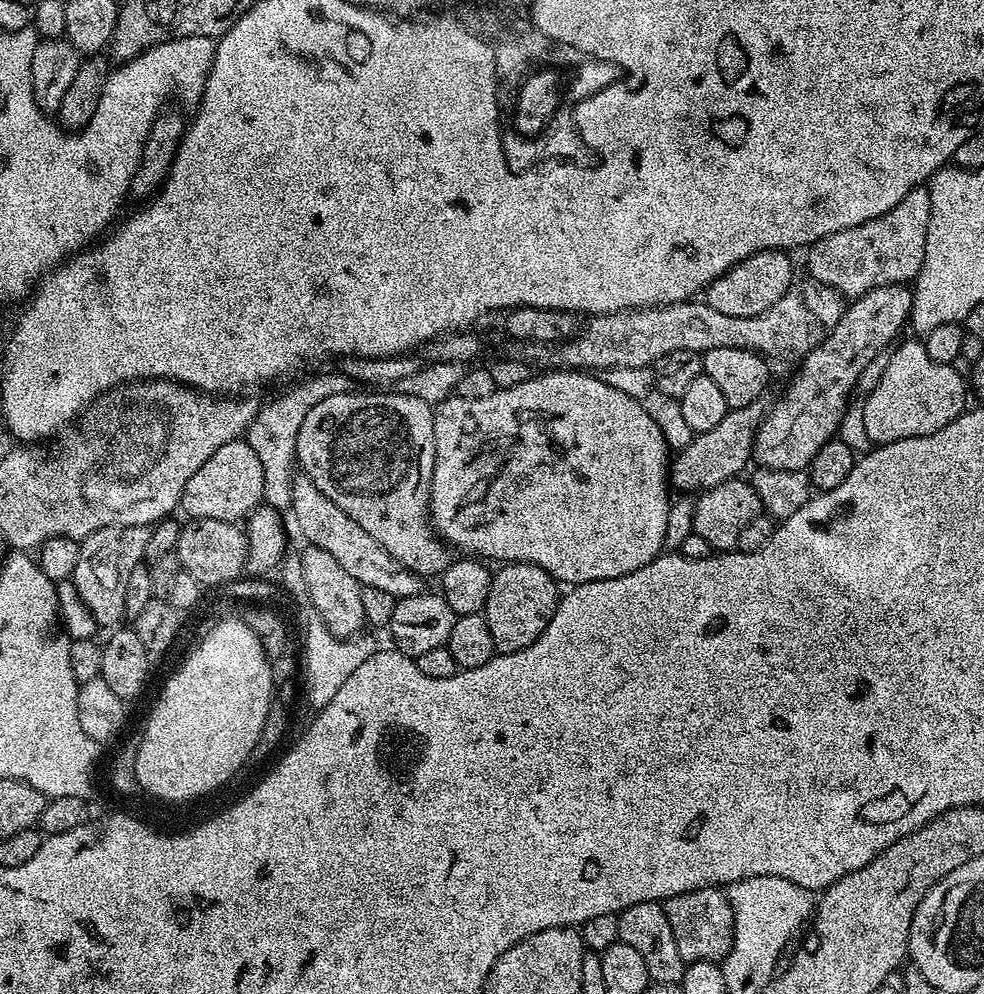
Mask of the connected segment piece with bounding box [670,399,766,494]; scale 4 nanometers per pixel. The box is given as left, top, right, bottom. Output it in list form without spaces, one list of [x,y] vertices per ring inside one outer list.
[[[758,399],[754,402],[750,402],[750,406],[733,408],[728,411],[726,418],[722,418],[722,422],[718,422],[718,426],[714,426],[714,430],[706,430],[705,432],[693,435],[690,446],[679,449],[671,461],[671,487],[675,489],[675,491],[677,488],[677,493],[680,494],[699,494],[727,480],[737,479],[737,477],[743,473],[740,471],[747,466],[748,460],[750,464],[750,461],[753,459],[754,449],[756,447],[756,435],[766,415],[766,404],[764,403],[765,401],[763,399]]]

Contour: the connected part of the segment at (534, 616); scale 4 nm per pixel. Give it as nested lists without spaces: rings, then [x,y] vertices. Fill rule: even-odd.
[[[515,562],[497,567],[492,573],[490,594],[482,613],[490,626],[490,638],[494,638],[497,653],[517,652],[530,646],[546,630],[550,618],[554,618],[561,595],[558,581],[536,564]]]

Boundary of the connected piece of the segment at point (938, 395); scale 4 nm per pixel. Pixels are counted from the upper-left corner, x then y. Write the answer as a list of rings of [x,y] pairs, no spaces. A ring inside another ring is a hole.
[[[911,339],[891,349],[890,366],[883,371],[877,388],[867,393],[865,400],[868,401],[862,404],[866,432],[873,445],[929,436],[954,422],[954,418],[965,411],[966,380],[954,372],[952,365],[934,362],[919,339]]]

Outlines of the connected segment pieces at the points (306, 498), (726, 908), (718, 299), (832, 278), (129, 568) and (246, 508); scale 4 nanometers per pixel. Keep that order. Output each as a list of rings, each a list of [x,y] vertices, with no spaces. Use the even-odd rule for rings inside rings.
[[[300,474],[292,481],[292,506],[290,516],[296,519],[296,528],[308,539],[307,543],[318,550],[326,550],[342,565],[342,570],[350,573],[361,588],[374,586],[378,590],[386,590],[386,594],[395,596],[413,596],[422,591],[422,578],[418,573],[406,570],[371,534],[366,534],[346,510],[342,510],[314,482],[310,477]]]
[[[723,887],[699,888],[663,901],[666,922],[674,934],[678,954],[688,963],[723,962],[734,942],[734,910]]]
[[[767,248],[747,256],[708,285],[706,303],[722,314],[734,314],[734,318],[750,318],[770,310],[794,283],[792,260],[788,256],[791,255],[779,248]]]
[[[921,186],[910,190],[910,194],[906,194],[906,198],[902,198],[902,202],[898,202],[898,206],[894,206],[894,210],[890,210],[870,222],[850,226],[850,230],[838,230],[838,234],[830,234],[818,243],[811,245],[806,252],[808,255],[808,272],[812,275],[809,277],[817,284],[830,286],[845,298],[864,296],[878,286],[908,284],[915,281],[916,275],[924,265],[931,214],[929,189]]]
[[[148,526],[103,528],[79,541],[78,566],[74,566],[71,582],[77,588],[78,597],[82,598],[96,619],[97,625],[116,626],[125,619],[127,579],[144,560],[146,542],[150,542],[151,533],[152,528]]]
[[[241,438],[234,442],[226,442],[226,446],[218,446],[218,450],[214,450],[214,454],[210,454],[210,458],[206,458],[206,462],[202,462],[202,467],[196,471],[194,478],[190,478],[190,482],[186,482],[186,486],[182,490],[179,511],[185,512],[185,517],[194,520],[214,518],[215,520],[240,522],[249,513],[256,511],[261,506],[263,499],[262,465],[260,465],[258,454],[254,454],[253,448],[248,445],[247,439]]]

